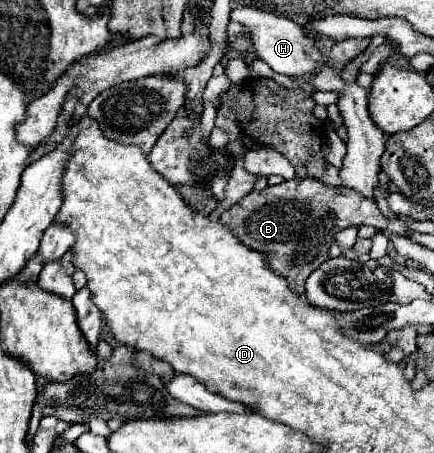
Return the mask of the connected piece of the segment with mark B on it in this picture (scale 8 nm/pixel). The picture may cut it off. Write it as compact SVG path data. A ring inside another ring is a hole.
M313 178L285 180L277 186L265 186L261 192L251 190L221 214L221 222L227 224L247 248L263 252L269 268L287 278L291 290L299 294L305 292L307 276L329 258L329 248L335 242L333 236L347 226L371 224L399 236L409 232L409 226L401 222L399 216L391 220L385 218L371 198L351 188L331 188Z

